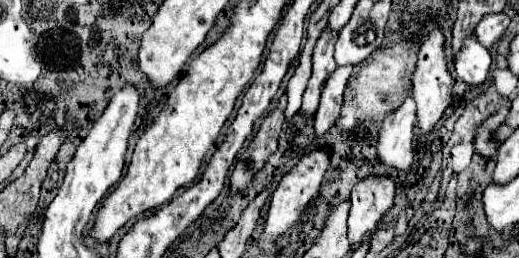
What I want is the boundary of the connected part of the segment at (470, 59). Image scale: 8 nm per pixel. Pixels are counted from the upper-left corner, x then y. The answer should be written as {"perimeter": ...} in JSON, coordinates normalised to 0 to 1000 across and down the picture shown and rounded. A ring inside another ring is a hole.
{"perimeter":[[[908,140],[892,171],[884,225],[877,225],[877,279],[900,333],[927,333],[942,295],[946,240],[942,194],[931,186],[915,140]]]}

